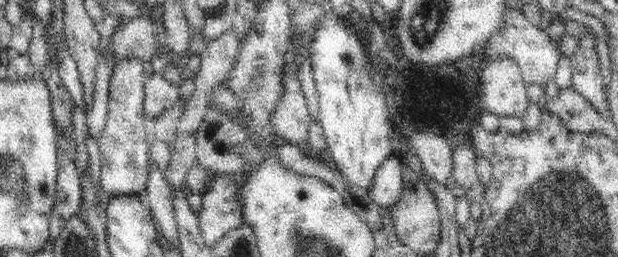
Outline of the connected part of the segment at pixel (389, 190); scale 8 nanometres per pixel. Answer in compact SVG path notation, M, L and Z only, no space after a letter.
M392 155L379 168L370 197L381 208L391 208L403 192L403 164L396 155Z

